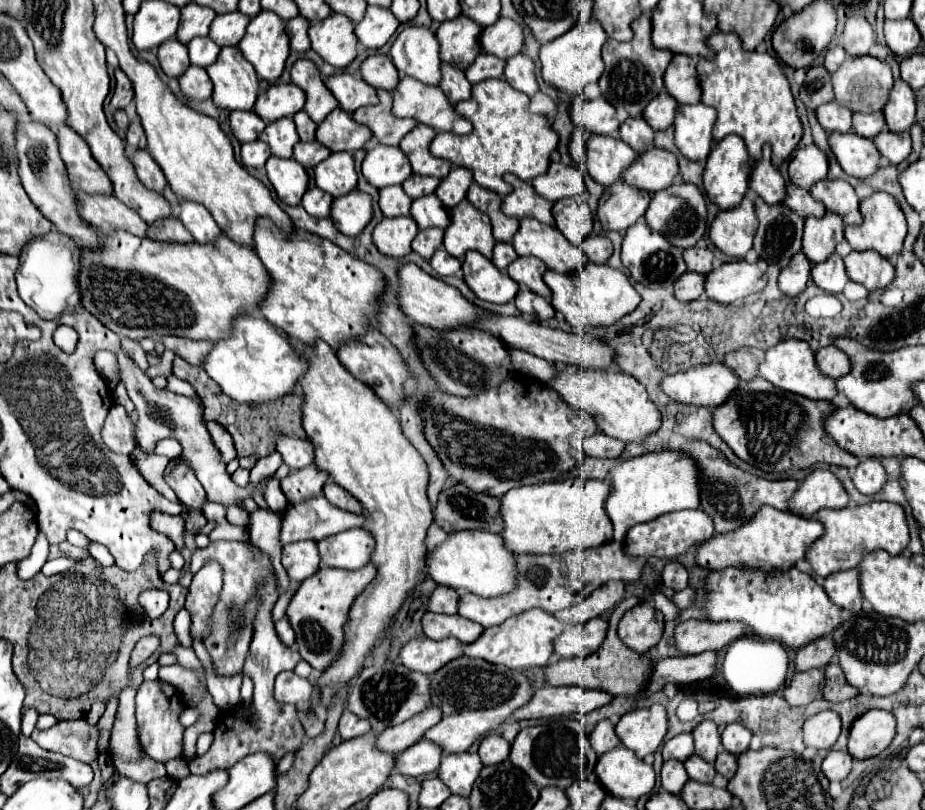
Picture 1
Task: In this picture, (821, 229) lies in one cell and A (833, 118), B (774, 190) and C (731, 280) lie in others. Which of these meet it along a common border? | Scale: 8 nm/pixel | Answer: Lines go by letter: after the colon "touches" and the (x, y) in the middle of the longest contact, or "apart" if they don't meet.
A: apart
B: apart
C: apart

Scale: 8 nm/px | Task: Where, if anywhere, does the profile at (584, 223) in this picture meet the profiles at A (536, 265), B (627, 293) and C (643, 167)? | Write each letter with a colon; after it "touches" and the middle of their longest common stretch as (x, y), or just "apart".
A: apart
B: apart
C: apart

